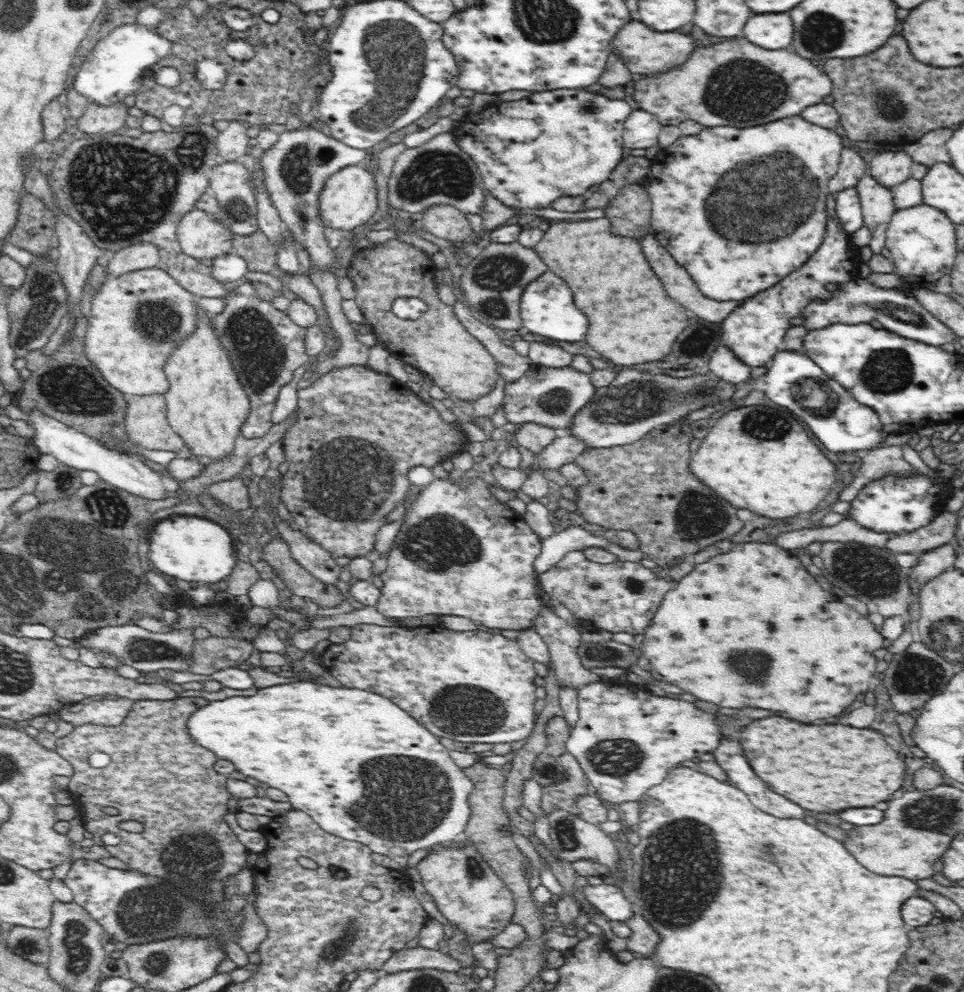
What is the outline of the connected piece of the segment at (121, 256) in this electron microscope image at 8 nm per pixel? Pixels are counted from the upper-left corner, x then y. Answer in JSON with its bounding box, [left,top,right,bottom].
[105,241,161,276]

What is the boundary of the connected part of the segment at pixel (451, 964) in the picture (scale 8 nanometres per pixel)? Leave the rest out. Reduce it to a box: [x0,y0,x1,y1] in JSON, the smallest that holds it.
[382,946,462,974]

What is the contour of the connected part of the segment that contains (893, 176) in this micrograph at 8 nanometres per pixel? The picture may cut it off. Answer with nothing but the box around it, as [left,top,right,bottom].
[869,150,912,189]

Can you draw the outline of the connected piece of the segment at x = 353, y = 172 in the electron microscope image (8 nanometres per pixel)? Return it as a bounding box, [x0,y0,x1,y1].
[318,165,378,231]

